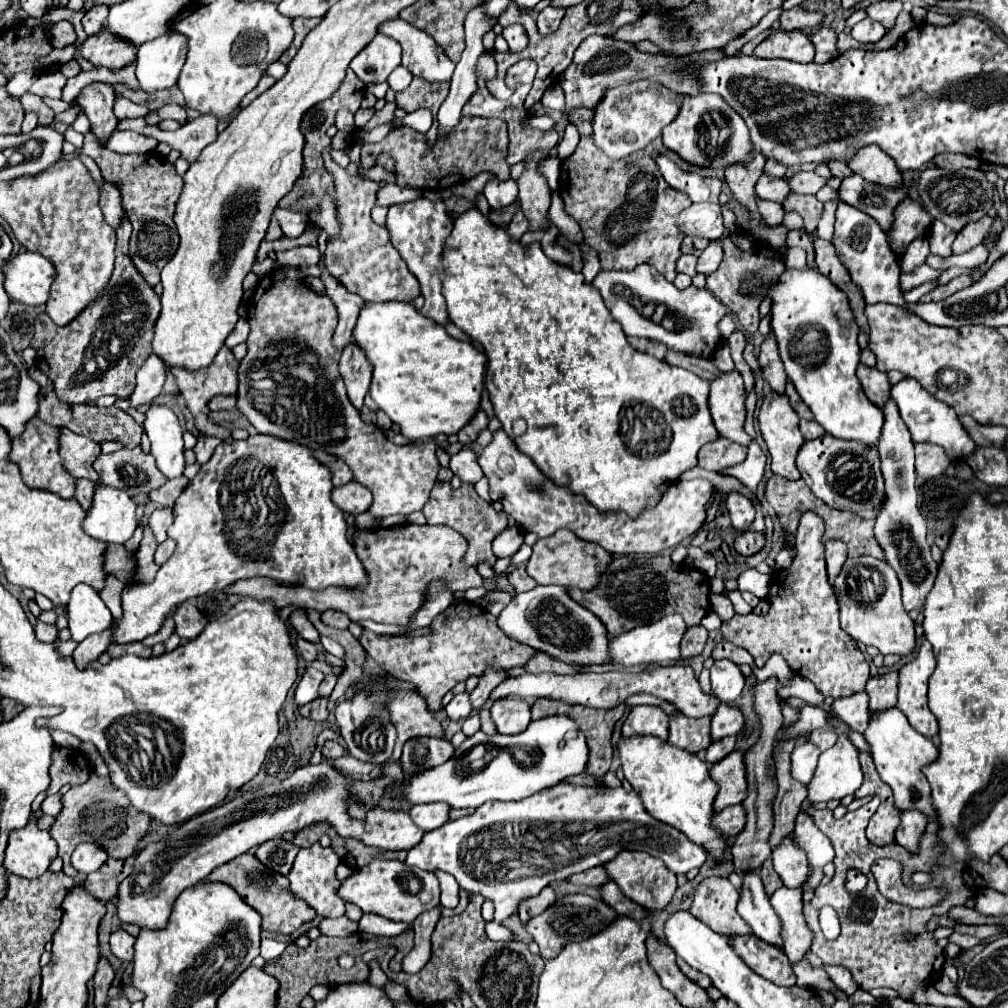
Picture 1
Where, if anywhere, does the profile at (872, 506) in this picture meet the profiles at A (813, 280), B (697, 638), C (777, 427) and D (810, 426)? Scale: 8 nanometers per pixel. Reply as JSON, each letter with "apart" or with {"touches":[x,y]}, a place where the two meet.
{"A":{"touches":[849,440]},"B":"apart","C":{"touches":[795,459]},"D":{"touches":[816,437]}}

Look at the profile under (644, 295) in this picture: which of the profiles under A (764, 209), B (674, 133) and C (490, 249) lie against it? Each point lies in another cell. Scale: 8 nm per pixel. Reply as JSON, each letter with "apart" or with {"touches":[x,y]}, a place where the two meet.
{"A":"apart","B":"apart","C":{"touches":[607,309]}}

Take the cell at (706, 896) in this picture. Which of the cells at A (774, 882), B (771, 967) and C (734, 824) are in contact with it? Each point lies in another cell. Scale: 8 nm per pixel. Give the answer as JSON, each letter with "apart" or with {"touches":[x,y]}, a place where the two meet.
{"A":"apart","B":{"touches":[739,934]},"C":"apart"}

